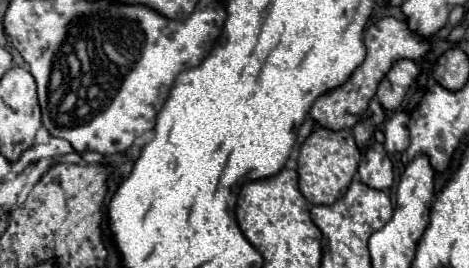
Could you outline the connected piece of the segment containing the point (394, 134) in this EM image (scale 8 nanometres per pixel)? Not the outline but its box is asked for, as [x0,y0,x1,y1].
[385,111,409,153]

